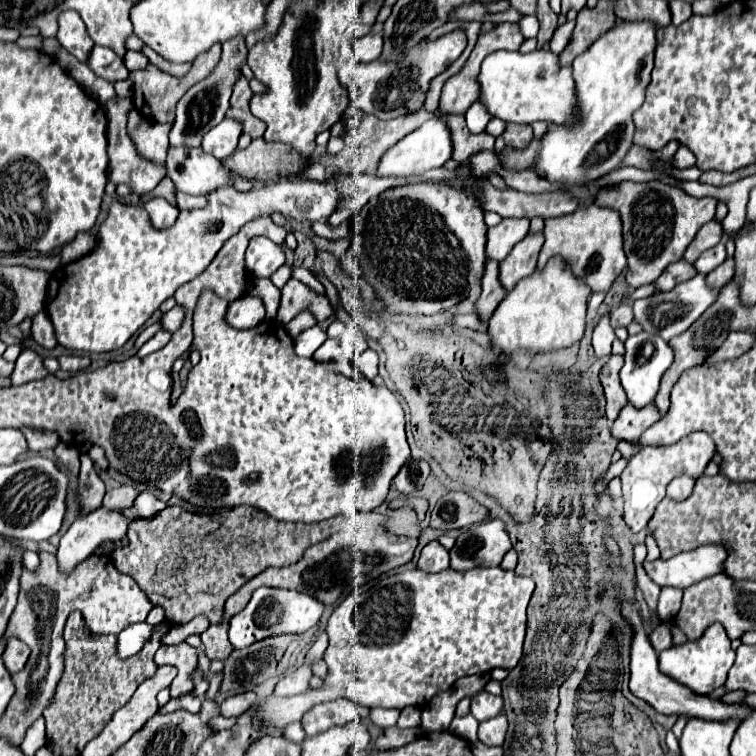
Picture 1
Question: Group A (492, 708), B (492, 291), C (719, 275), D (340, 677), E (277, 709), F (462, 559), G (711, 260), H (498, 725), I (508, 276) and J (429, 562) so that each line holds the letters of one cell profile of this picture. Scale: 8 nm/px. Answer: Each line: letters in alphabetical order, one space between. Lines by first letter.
A
B
C
D E
F
G
H
I
J

